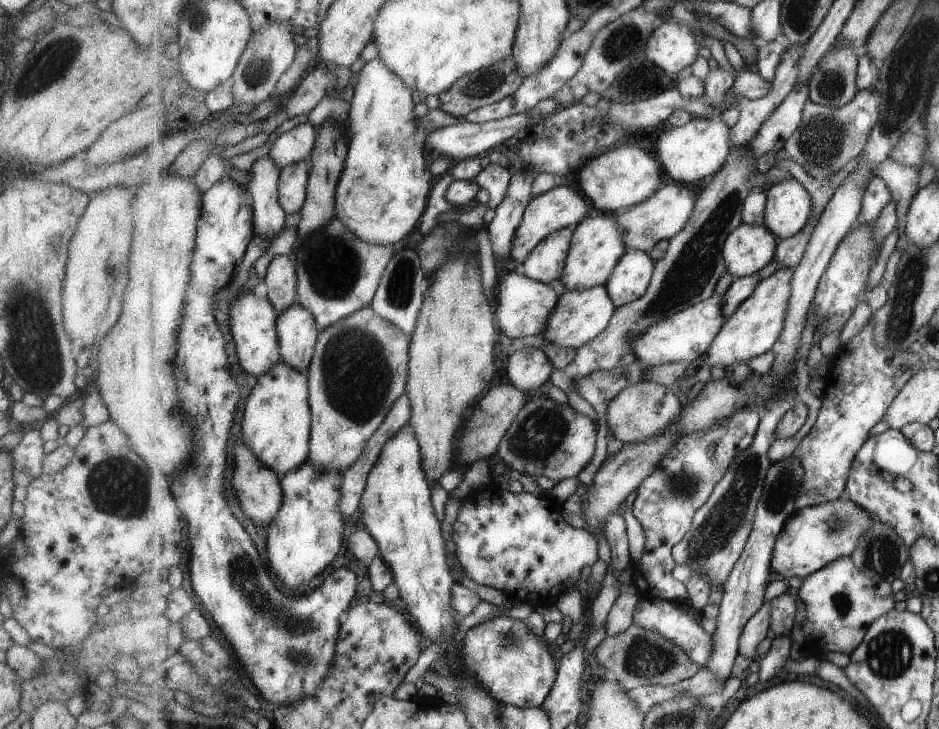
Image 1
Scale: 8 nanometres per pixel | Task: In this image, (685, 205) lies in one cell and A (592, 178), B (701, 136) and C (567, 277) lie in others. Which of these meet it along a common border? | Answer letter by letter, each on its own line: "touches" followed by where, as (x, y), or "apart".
A: touches (645, 198)
B: touches (683, 182)
C: touches (622, 232)

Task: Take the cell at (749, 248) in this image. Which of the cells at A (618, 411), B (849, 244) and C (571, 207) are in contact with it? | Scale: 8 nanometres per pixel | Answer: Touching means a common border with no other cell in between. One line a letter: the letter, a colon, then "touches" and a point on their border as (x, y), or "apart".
A: apart
B: apart
C: apart

